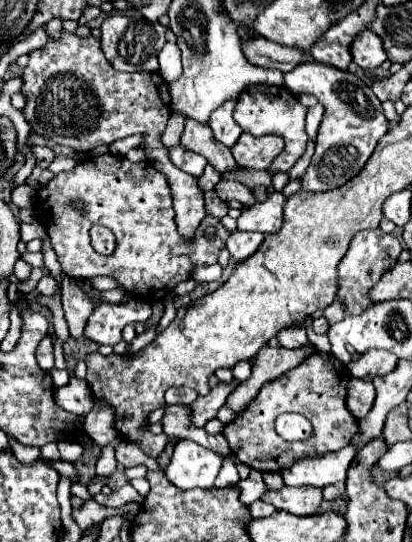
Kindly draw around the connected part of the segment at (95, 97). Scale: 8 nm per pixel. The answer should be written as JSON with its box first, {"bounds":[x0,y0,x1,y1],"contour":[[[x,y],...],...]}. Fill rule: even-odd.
{"bounds":[21,29,205,241],"contour":[[[63,29],[59,39],[49,37],[45,47],[31,51],[29,63],[23,71],[21,93],[27,99],[27,105],[23,107],[27,123],[51,145],[65,145],[75,151],[91,151],[99,145],[109,145],[117,139],[143,133],[147,159],[169,181],[173,207],[177,213],[177,231],[187,241],[195,237],[195,229],[205,217],[203,191],[199,191],[195,177],[171,165],[167,149],[159,143],[159,135],[169,119],[171,103],[167,83],[159,73],[115,71],[103,57],[97,37],[79,37]]]}

